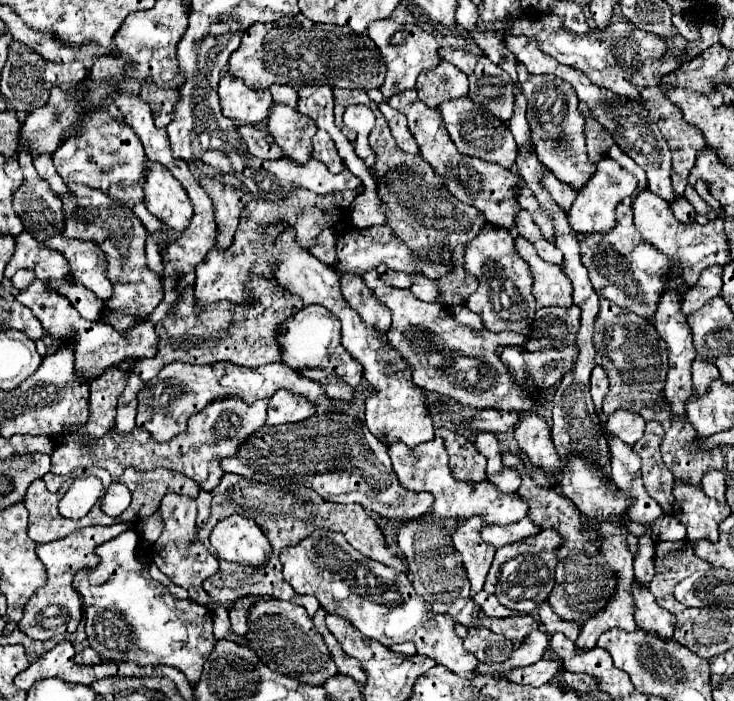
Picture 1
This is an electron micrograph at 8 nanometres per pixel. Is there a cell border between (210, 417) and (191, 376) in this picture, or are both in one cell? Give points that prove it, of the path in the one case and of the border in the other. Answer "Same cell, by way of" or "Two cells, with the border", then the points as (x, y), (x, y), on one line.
Two cells, with the border (186, 431), (191, 416), (194, 416), (197, 412), (202, 412), (203, 408), (206, 408), (213, 400), (230, 395)

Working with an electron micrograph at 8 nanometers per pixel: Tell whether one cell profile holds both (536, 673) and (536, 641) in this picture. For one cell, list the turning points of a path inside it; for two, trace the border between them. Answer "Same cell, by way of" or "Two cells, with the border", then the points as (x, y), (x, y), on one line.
Two cells, with the border (499, 674), (530, 666), (544, 658)

